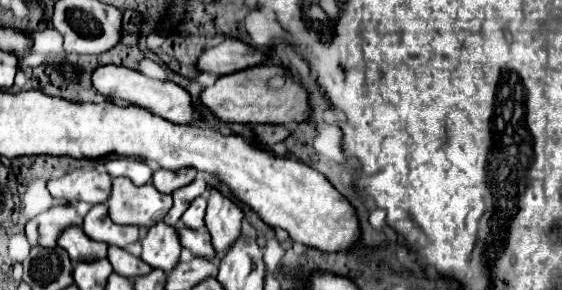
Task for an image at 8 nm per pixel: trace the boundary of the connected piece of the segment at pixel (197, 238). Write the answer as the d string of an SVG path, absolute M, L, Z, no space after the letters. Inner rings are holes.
M182 227L180 229L180 241L182 241L182 247L190 249L196 257L206 257L210 261L216 257L216 251L212 247L212 241L210 241L210 235L208 235L206 227L200 229L200 231Z

